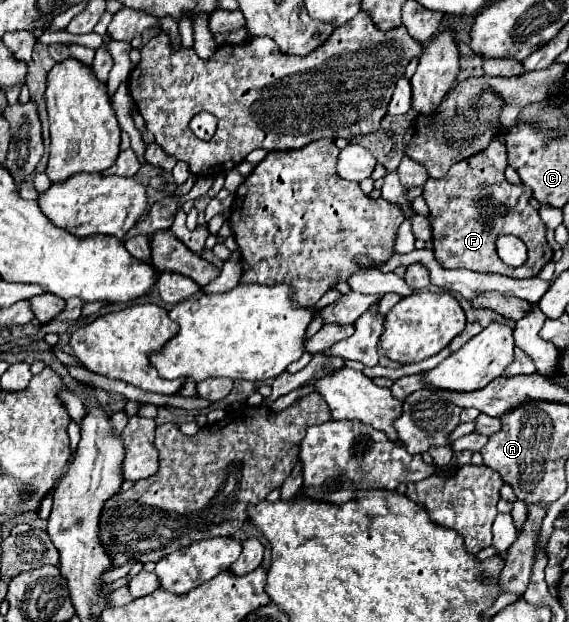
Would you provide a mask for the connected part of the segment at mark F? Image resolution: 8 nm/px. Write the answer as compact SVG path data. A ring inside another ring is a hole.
M495 137L493 143L485 151L481 151L481 153L477 153L477 155L465 159L465 161L455 163L447 171L445 177L429 179L425 183L423 199L429 205L429 221L431 221L431 229L433 229L433 255L437 259L437 263L441 263L441 267L471 269L471 271L477 271L477 273L499 273L499 275L507 275L507 277L515 277L515 279L527 279L527 277L537 277L539 271L543 269L543 265L553 259L553 249L549 247L549 243L545 239L545 231L547 231L545 223L541 221L537 209L529 203L529 199L531 199L529 187L507 183L505 175L503 175L505 167L507 167L505 143L503 143L503 137ZM499 203L509 207L509 213L505 217L495 217L491 213L493 207L499 205ZM505 233L511 233L511 235L519 237L529 249L529 259L521 267L505 265L495 251L495 237L505 235Z

